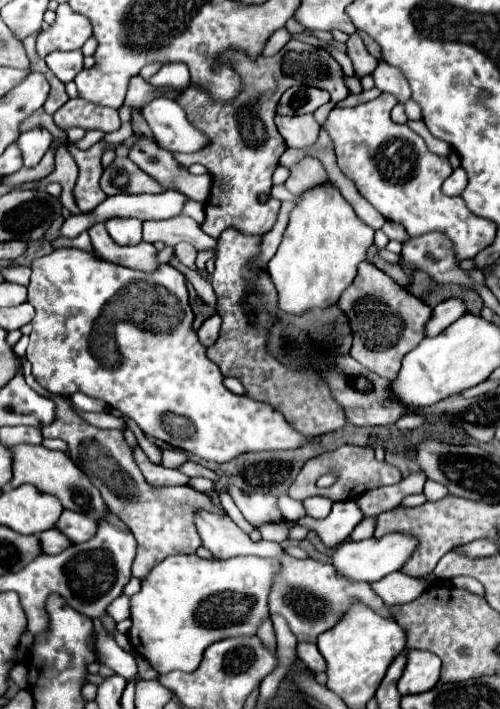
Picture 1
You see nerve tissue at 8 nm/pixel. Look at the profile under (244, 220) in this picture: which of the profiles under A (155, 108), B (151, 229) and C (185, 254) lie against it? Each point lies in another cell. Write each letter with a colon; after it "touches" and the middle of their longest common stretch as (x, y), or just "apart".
A: touches (193, 127)
B: touches (206, 233)
C: apart

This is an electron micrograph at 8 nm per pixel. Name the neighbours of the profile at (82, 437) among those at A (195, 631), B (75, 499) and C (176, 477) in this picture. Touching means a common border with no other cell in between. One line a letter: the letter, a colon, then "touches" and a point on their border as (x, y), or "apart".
A: touches (164, 559)
B: touches (89, 481)
C: touches (147, 481)

